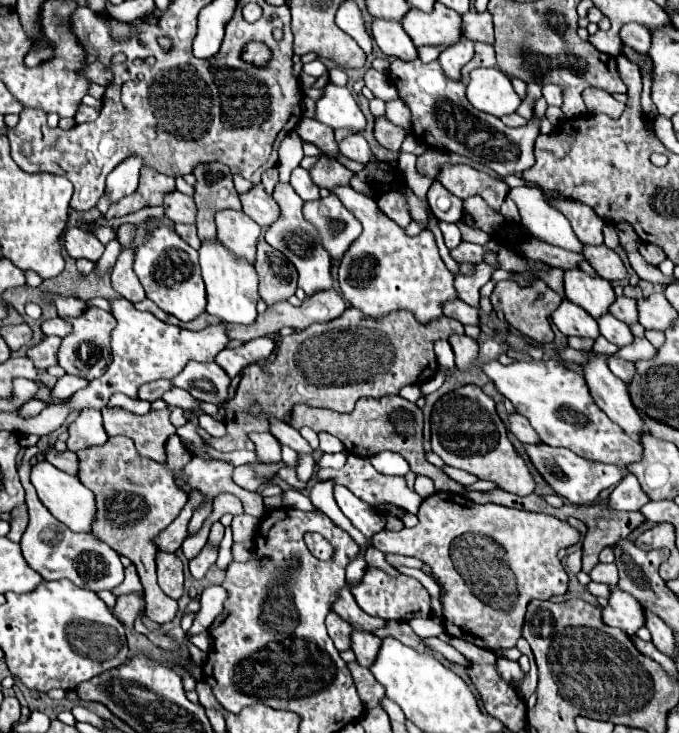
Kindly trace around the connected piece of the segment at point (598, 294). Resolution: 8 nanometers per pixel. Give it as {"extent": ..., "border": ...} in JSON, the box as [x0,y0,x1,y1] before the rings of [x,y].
{"extent":[563,270,615,318],"border":[[[565,270],[563,274],[565,298],[587,310],[593,318],[609,312],[615,292],[611,282],[599,276],[585,274],[583,270]]]}

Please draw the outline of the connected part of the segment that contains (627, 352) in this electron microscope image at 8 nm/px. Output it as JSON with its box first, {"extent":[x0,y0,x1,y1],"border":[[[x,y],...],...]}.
{"extent":[617,338,655,362],"border":[[[635,338],[633,344],[621,348],[617,352],[619,358],[625,358],[625,360],[631,360],[631,362],[637,362],[637,360],[645,360],[649,356],[655,354],[655,348],[645,340],[645,338]]]}

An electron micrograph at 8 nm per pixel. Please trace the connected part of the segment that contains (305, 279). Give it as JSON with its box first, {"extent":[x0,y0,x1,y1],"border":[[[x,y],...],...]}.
{"extent":[265,182,333,296],"border":[[[277,182],[275,190],[273,190],[273,198],[275,198],[275,202],[279,204],[281,214],[279,214],[279,218],[267,228],[267,232],[265,232],[267,244],[271,244],[271,246],[277,248],[279,252],[283,252],[283,254],[293,262],[293,266],[295,266],[297,272],[299,272],[299,288],[303,288],[307,296],[311,296],[311,294],[317,292],[317,290],[327,290],[327,288],[331,288],[331,286],[333,286],[333,278],[331,278],[331,256],[329,256],[327,250],[319,244],[317,228],[303,218],[303,214],[301,214],[301,210],[303,210],[303,200],[301,200],[301,196],[293,190],[291,184]]]}

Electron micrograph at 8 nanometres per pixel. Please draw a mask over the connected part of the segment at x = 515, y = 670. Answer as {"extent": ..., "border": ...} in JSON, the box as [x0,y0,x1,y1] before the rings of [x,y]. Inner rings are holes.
{"extent":[497,658,525,686],"border":[[[499,658],[497,660],[497,668],[499,668],[499,674],[507,680],[507,682],[513,682],[513,686],[517,686],[521,682],[521,678],[525,676],[519,668],[517,662],[513,660],[505,660],[505,658]]]}

